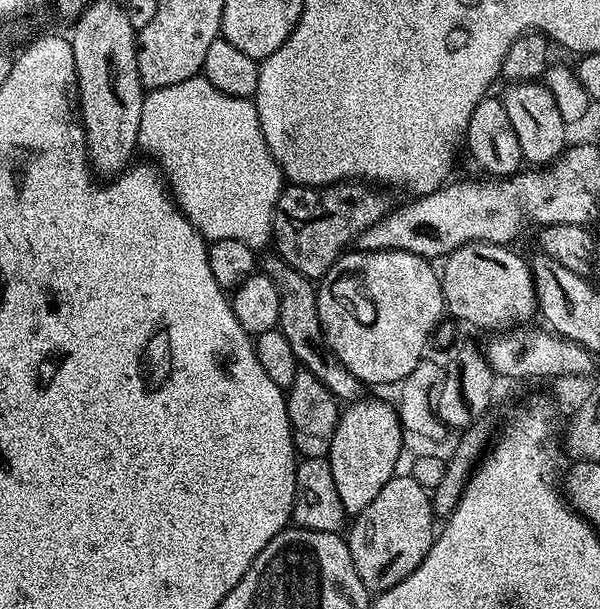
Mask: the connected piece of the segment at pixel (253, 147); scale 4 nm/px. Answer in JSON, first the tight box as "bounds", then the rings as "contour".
{"bounds":[137,74,283,250],"contour":[[[201,74],[187,78],[187,82],[175,82],[175,86],[146,91],[143,115],[139,118],[137,147],[142,153],[150,152],[154,156],[150,157],[161,169],[178,208],[206,241],[235,238],[254,250],[261,250],[265,243],[270,243],[273,215],[283,187],[283,177],[263,138],[253,100],[223,94],[223,90],[215,90],[215,86],[211,86],[211,82],[207,82]]]}

